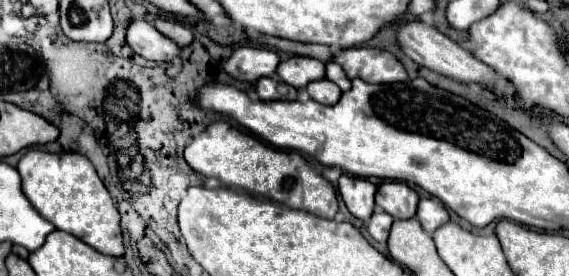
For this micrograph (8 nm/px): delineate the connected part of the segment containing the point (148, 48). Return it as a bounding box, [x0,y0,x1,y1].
[127,20,181,62]

